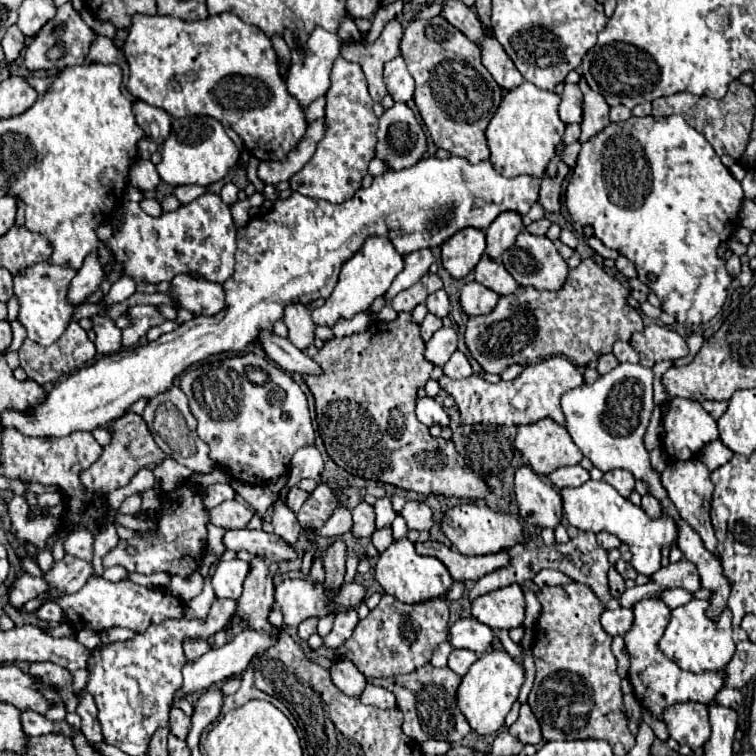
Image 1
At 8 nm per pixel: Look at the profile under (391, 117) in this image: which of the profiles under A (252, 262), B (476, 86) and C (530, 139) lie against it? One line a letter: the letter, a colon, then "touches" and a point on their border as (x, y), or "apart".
A: touches (407, 167)
B: touches (421, 123)
C: apart

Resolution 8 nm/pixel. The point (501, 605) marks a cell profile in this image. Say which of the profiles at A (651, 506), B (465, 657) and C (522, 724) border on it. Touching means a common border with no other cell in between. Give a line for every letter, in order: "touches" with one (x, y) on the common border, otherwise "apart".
A: apart
B: apart
C: apart

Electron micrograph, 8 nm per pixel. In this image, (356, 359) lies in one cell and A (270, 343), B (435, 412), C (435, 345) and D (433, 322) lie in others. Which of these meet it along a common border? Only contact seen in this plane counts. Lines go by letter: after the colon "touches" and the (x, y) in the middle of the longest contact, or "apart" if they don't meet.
A: touches (314, 373)
B: touches (416, 415)
C: touches (426, 357)
D: touches (420, 334)

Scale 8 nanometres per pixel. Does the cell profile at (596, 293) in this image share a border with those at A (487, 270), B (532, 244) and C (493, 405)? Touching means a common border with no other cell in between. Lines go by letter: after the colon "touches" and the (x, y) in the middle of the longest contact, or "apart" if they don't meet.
A: touches (510, 293)
B: touches (546, 289)
C: touches (555, 355)

